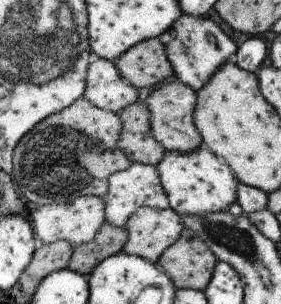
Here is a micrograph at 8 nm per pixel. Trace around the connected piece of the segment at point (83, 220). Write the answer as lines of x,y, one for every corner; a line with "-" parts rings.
92,195
75,197
71,202
48,203
48,205
38,206
37,210
26,214
30,220
33,237
38,237
42,244
66,241
74,247
88,243
105,223
104,199

